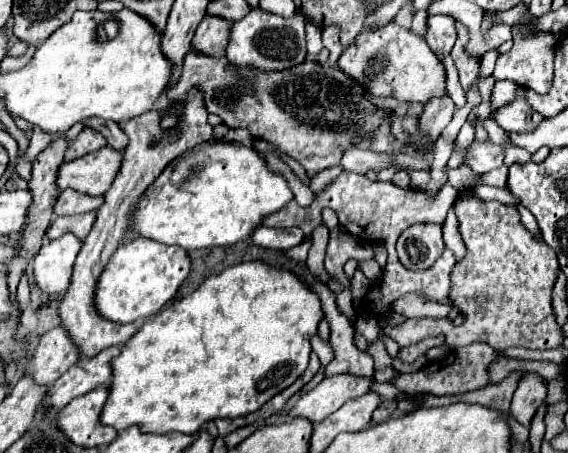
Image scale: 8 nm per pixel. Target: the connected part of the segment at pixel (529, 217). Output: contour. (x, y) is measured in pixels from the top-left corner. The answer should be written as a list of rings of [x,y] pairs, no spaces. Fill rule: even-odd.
[[[514,205],[516,209],[518,209],[518,213],[520,213],[520,217],[522,217],[522,223],[528,227],[528,229],[532,229],[536,235],[540,233],[540,229],[538,229],[538,225],[536,225],[536,219],[534,219],[534,215],[524,207],[524,205]]]

